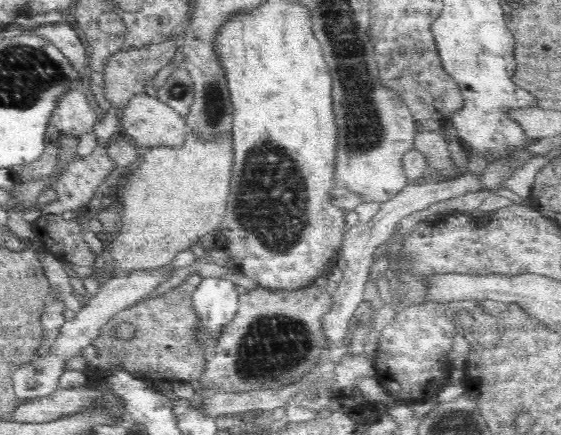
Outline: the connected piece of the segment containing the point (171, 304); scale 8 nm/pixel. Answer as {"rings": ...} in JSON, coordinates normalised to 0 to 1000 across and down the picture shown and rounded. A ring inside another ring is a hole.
{"rings":[[[337,628],[314,664],[248,692],[207,720],[180,752],[178,770],[162,784],[162,791],[175,802],[175,816],[160,832],[159,846],[185,855],[219,844],[232,857],[244,857],[241,867],[266,878],[296,871],[298,876],[328,874],[348,883],[365,851],[373,818],[367,805],[357,802],[357,786],[346,772],[346,756],[353,747],[353,722],[342,703],[340,683],[360,644],[362,637],[353,630]],[[216,743],[242,749],[239,779],[221,784],[205,772],[205,752]]]}

